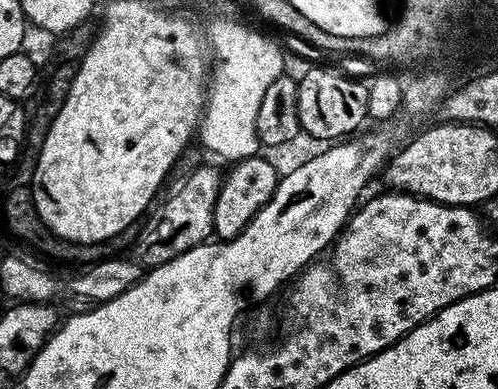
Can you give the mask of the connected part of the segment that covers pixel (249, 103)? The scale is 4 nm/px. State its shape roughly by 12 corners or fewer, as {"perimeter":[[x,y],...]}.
{"perimeter":[[208,23],[211,80],[199,141],[258,156],[259,99],[286,72],[269,37]]}

